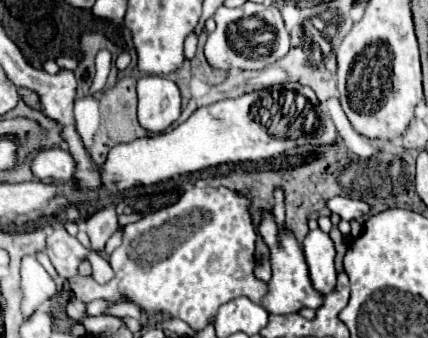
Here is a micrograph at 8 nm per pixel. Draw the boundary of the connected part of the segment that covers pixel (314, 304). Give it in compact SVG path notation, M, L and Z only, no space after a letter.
M262 210L262 222L258 226L258 232L266 246L270 248L270 264L272 264L272 278L268 282L268 292L262 300L262 306L270 314L294 314L300 312L302 308L320 308L324 298L322 294L312 286L310 274L308 274L308 264L302 252L302 244L294 238L294 234L286 228L278 230L278 224L274 220L272 210Z

